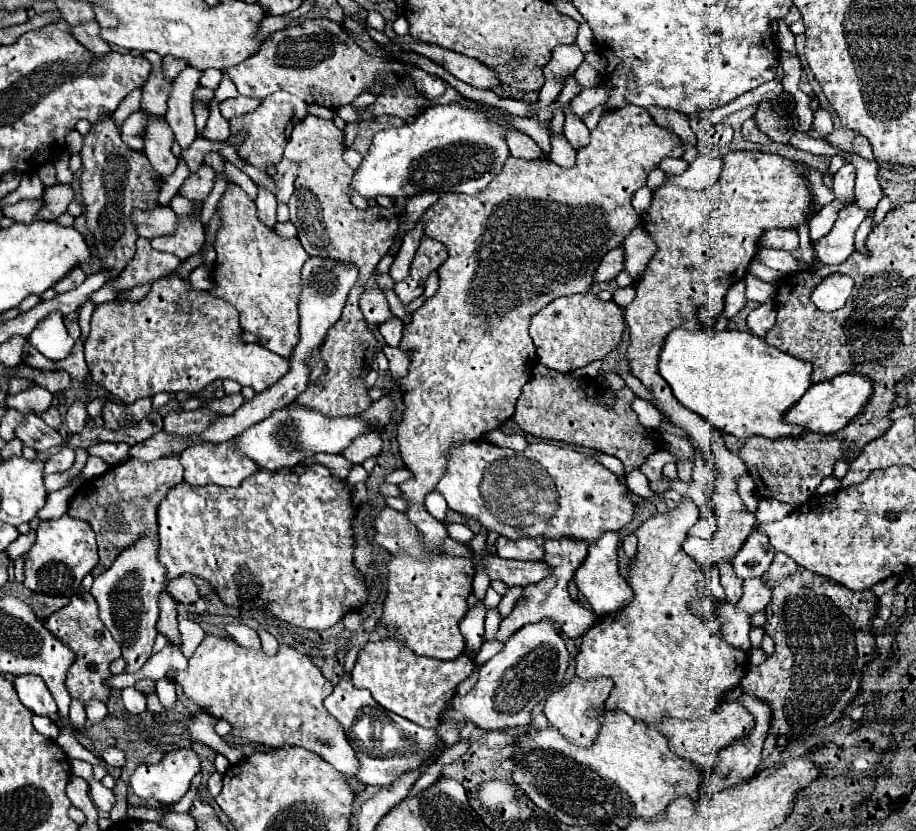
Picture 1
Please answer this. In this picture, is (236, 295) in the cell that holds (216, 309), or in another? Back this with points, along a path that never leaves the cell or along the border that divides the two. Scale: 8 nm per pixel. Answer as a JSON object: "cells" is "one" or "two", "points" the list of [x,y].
{"cells":"two","points":[[209,291],[211,297],[222,299],[235,308],[235,311],[239,314],[239,325],[243,333]]}

